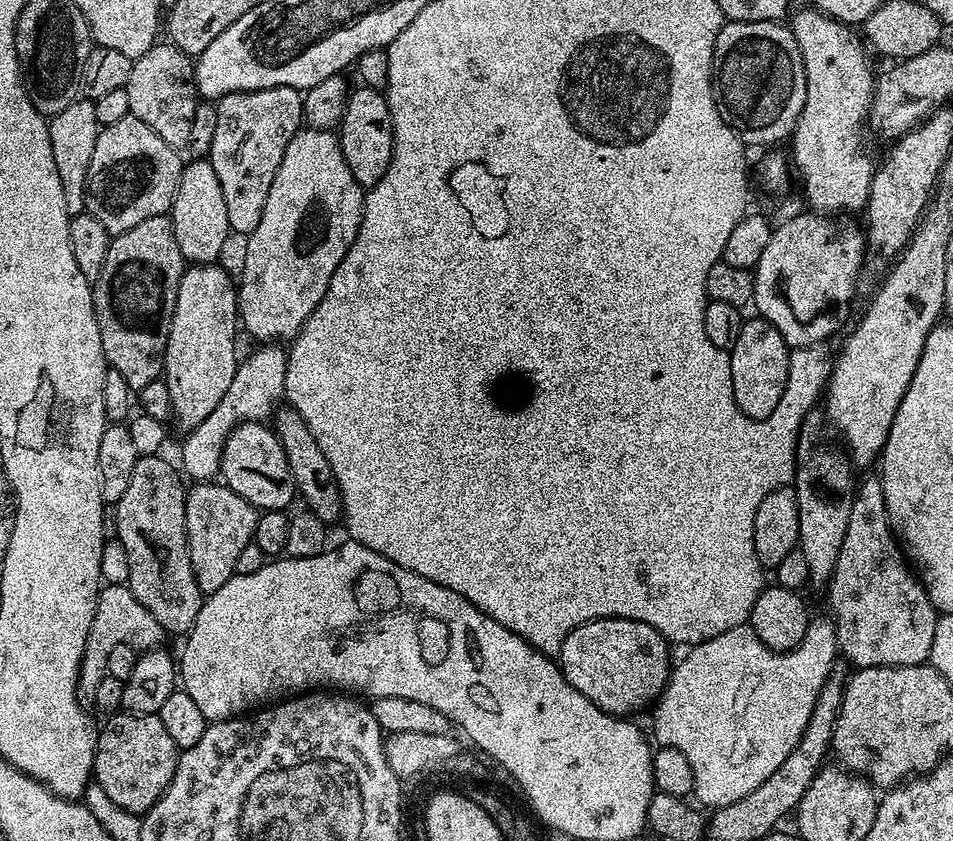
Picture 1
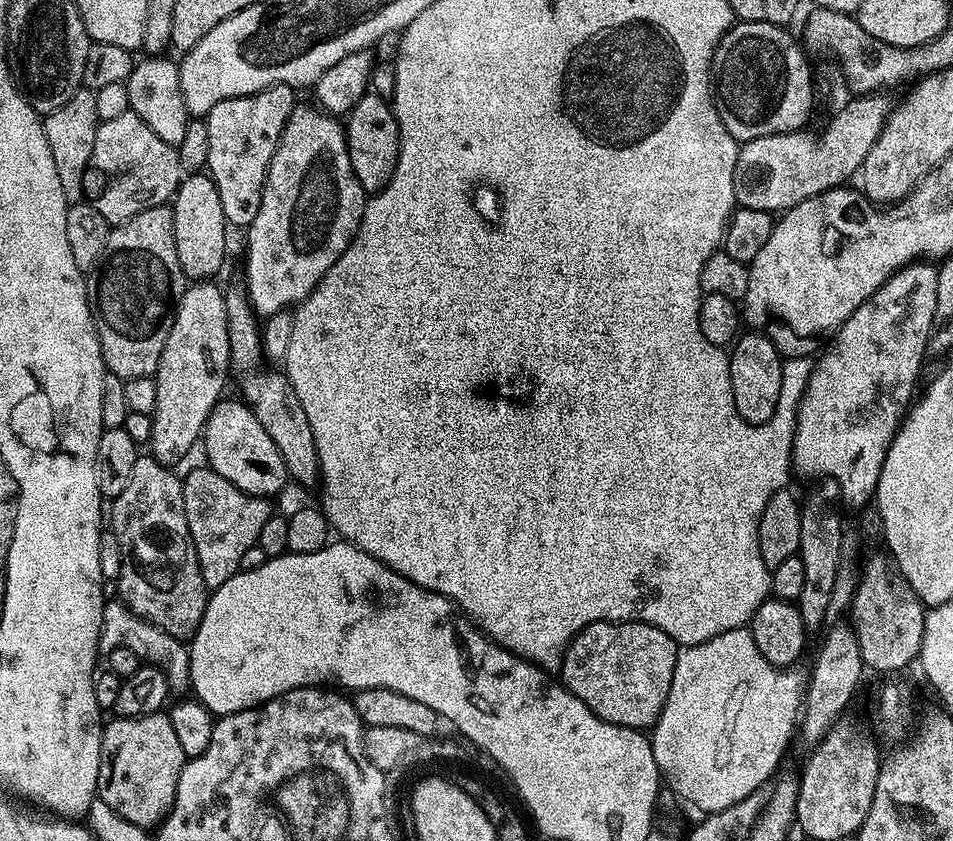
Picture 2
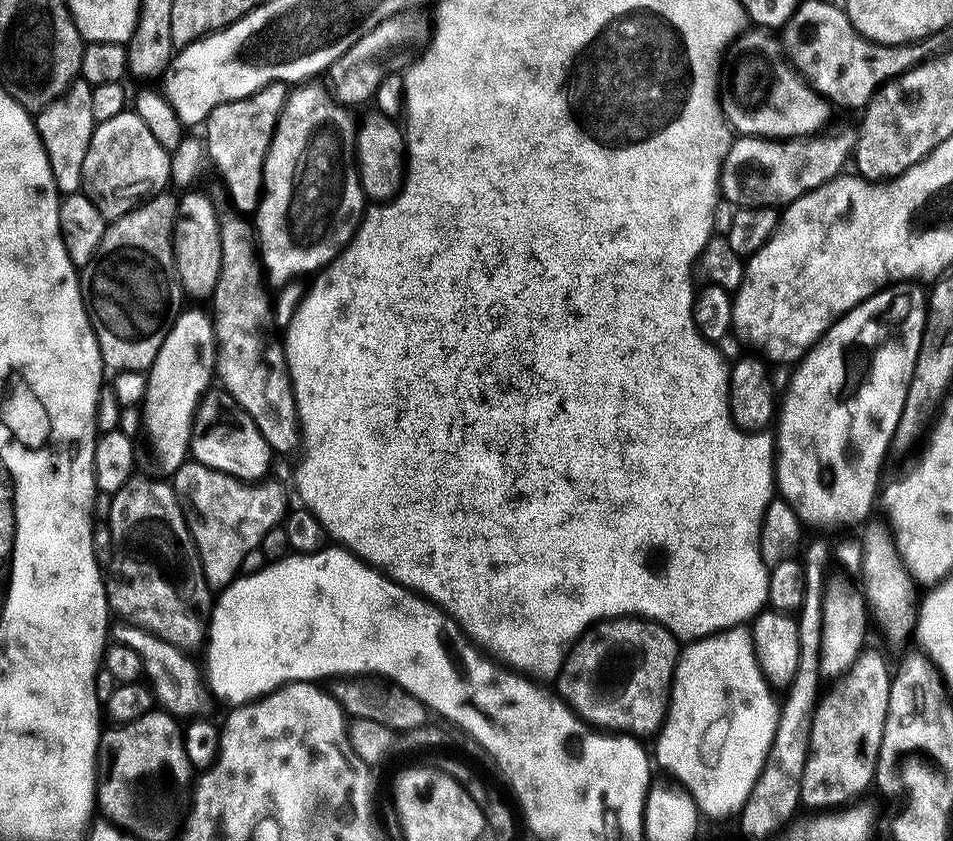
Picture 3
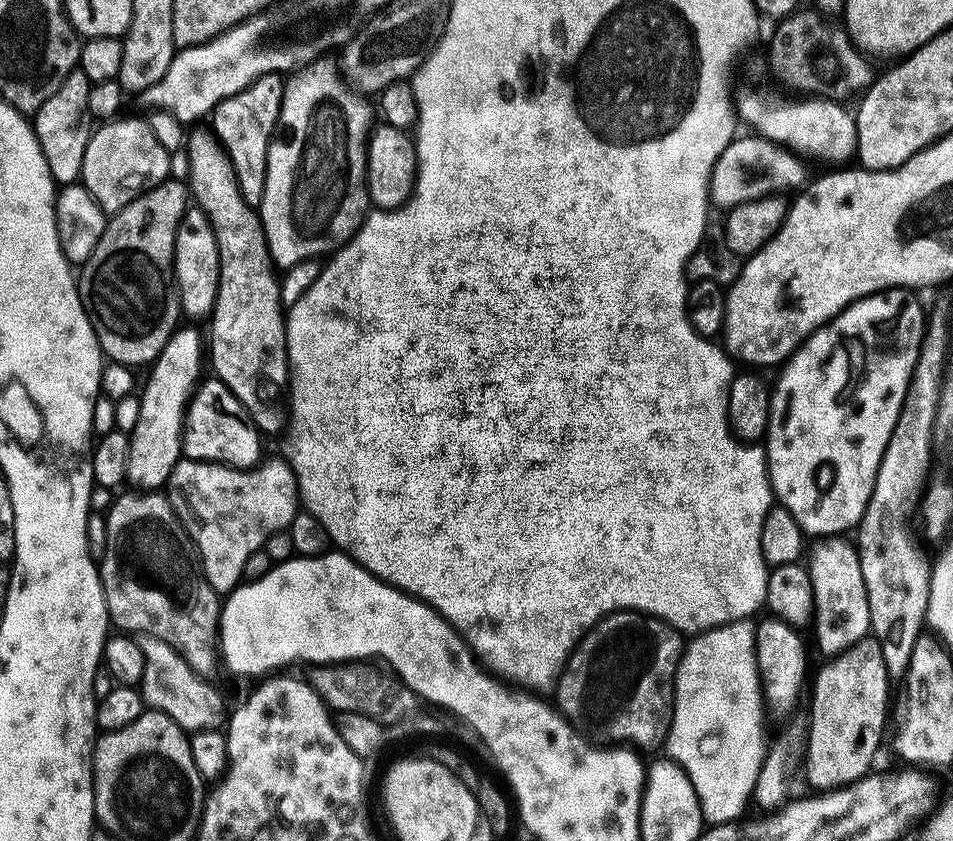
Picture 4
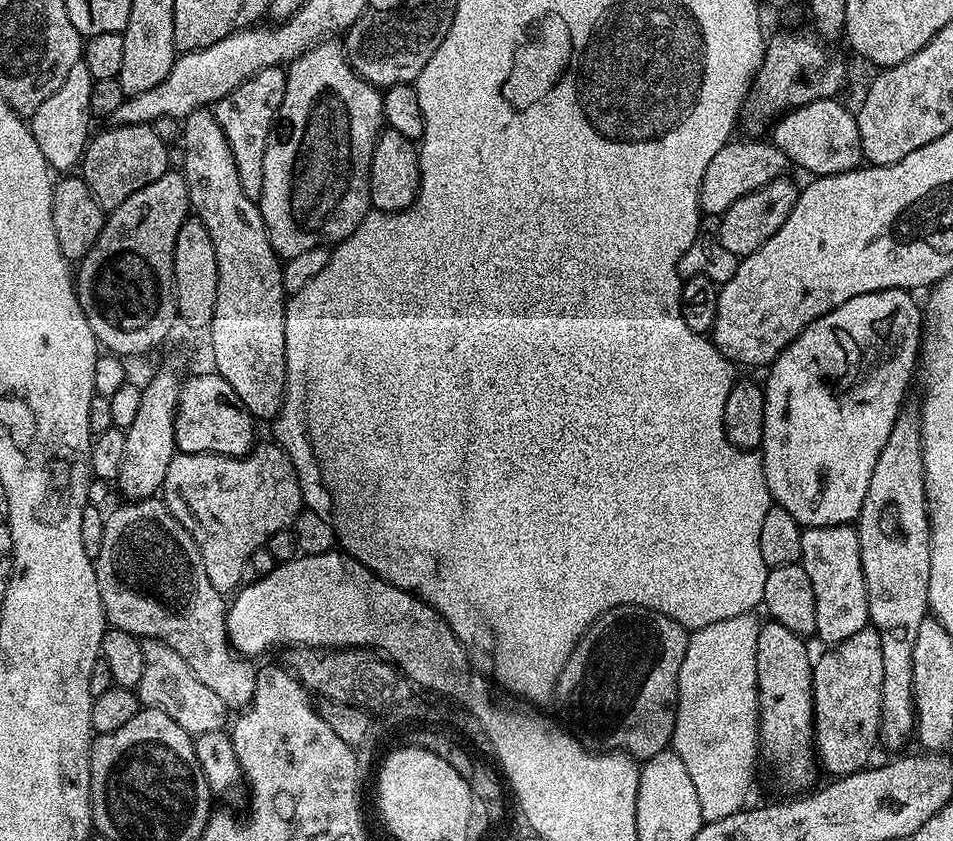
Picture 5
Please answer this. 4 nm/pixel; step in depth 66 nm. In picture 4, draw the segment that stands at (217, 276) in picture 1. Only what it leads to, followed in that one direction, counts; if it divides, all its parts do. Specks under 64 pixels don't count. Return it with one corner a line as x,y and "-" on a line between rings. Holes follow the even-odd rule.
177,327
172,337
166,342
166,346
160,351
160,356
151,365
152,373
144,384
144,393
139,393
140,413
138,414
138,426
130,434
127,483
140,490
160,490
165,487
174,470
174,466
182,458
182,437
184,434
184,417
193,392
198,387
201,379
200,367
206,364
206,340
200,337
196,328

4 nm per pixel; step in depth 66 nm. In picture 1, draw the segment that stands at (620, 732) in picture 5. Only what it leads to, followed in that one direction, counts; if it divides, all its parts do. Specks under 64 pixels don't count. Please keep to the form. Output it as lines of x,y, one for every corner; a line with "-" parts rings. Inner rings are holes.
611,616
609,620
591,620
566,634
558,653
560,673
578,690
578,694
585,696
594,706
604,712
621,718
627,717
628,712
636,712
643,704
651,705
663,692
670,675
670,660
668,664
669,641
665,640
654,626
646,626
646,622
637,620
623,620

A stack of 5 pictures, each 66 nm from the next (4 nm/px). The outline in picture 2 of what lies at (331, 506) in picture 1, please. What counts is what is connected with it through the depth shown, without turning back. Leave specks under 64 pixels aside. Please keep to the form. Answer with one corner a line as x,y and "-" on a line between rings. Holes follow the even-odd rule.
230,290
224,292
225,314
228,315
228,362
231,375
240,379
240,392
244,395
241,396
243,403
252,409
262,430
266,430
266,434
274,438
274,446
278,446
289,477
293,481
296,479
308,484
311,480
317,479
320,471
310,424
306,422
306,414
300,409
292,387
288,385
287,375
280,370
262,375
260,370
262,328
251,299
243,291
240,292

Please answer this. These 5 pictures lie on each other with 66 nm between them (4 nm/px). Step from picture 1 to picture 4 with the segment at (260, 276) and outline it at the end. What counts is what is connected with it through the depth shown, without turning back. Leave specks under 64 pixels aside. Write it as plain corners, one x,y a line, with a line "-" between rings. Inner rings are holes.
328,62
305,66
287,81
280,107
280,122
268,147
266,186
258,205
258,215
268,243
268,253
272,256
273,265
280,270
335,252
355,236
370,211
366,141
373,123
372,112
364,101
367,99
353,91
346,92
337,69
324,63

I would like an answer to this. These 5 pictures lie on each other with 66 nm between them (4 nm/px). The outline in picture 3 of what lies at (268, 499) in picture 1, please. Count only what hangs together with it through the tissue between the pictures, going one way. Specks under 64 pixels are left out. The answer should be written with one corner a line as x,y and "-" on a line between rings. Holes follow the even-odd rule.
208,398
201,399
196,407
196,419
192,421
191,459
195,463
205,464
207,468
213,468
215,472
224,472
236,480
263,481
269,475
268,467
274,459
272,448
266,438
262,438
258,426
254,426
254,418
250,418
250,414
235,406
227,407
220,413
212,412
212,404

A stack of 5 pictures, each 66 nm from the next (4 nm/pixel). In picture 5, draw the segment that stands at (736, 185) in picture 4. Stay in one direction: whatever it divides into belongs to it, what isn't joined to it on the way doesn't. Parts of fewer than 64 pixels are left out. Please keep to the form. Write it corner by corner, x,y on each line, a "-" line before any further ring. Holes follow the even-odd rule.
740,140
729,142
710,158
710,166
706,166
704,177
700,183
700,210
708,212
713,218
719,217
738,198
766,186
771,180
781,179
785,175
786,157
775,144
760,140

